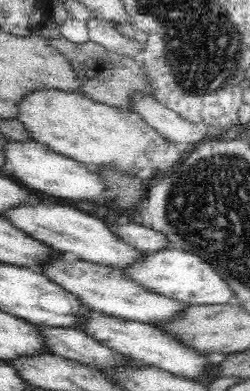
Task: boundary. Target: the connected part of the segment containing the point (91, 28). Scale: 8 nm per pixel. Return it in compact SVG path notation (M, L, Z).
M102 19L88 21L87 26L91 41L121 56L131 56L137 61L143 61L145 43L138 42L135 38L119 35L113 26Z

